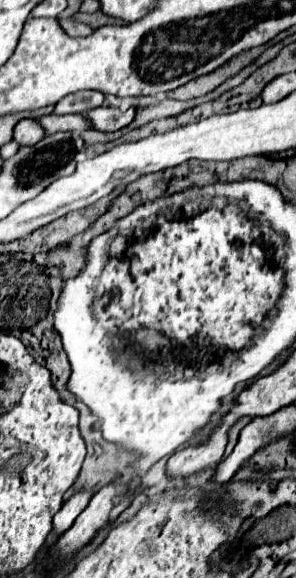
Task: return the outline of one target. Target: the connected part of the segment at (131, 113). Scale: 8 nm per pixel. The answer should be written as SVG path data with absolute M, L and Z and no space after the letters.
M97 107L97 109L89 111L87 117L89 117L93 129L117 131L117 129L127 127L135 119L135 113L137 113L135 107L129 107L125 111L121 111L119 107Z

